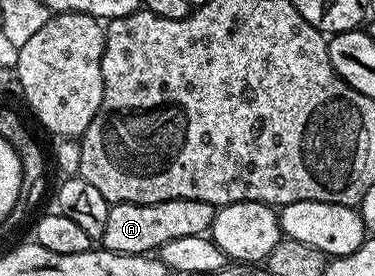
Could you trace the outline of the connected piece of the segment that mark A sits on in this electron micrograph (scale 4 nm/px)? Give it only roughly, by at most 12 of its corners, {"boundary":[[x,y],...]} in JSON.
{"boundary":[[206,201],[114,203],[103,250],[159,252],[174,237],[208,235]]}

